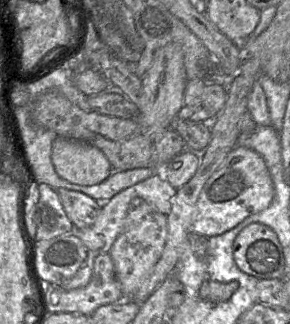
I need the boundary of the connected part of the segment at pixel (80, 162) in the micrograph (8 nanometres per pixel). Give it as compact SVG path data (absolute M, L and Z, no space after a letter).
M60 136L53 141L51 160L62 179L81 186L102 182L112 170L110 162L99 148Z

